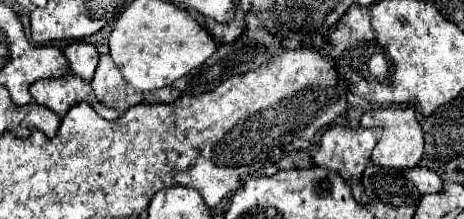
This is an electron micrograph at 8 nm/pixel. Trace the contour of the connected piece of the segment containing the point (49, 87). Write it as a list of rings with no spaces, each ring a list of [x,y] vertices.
[[[66,75],[60,79],[42,79],[30,85],[30,93],[34,97],[36,103],[50,107],[58,117],[64,117],[72,105],[80,103],[80,101],[88,101],[96,113],[102,119],[114,121],[120,117],[120,113],[116,109],[110,109],[106,105],[102,105],[94,93],[88,81],[76,77],[76,75]]]

